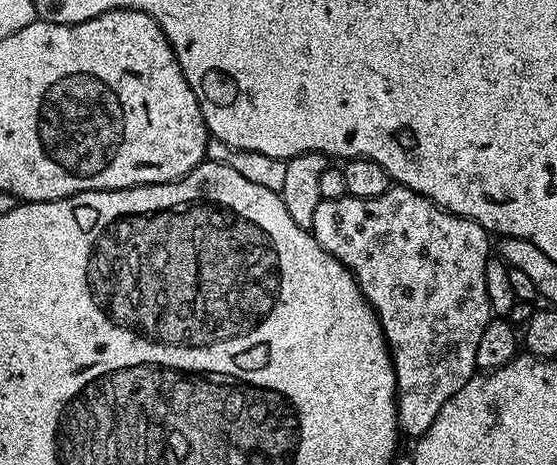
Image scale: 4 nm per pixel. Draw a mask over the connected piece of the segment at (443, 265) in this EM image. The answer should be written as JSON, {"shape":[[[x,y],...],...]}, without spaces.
{"shape":[[[392,185],[391,189],[381,192],[381,196],[372,198],[325,198],[321,204],[317,204],[317,213],[313,215],[313,224],[310,231],[314,234],[317,244],[325,252],[329,252],[343,265],[351,275],[359,282],[361,292],[367,298],[367,302],[375,310],[377,320],[383,329],[383,335],[387,346],[391,350],[391,363],[395,369],[395,388],[399,404],[399,428],[404,435],[411,440],[417,440],[425,432],[429,432],[429,424],[437,420],[437,412],[445,408],[445,404],[477,373],[475,361],[477,360],[477,344],[481,340],[485,328],[491,323],[493,317],[489,304],[489,292],[485,292],[485,268],[487,259],[492,257],[493,242],[489,237],[489,231],[481,224],[477,224],[472,218],[463,218],[459,214],[451,214],[448,210],[440,210],[435,202],[430,202],[425,196],[413,192],[408,186]]]}

